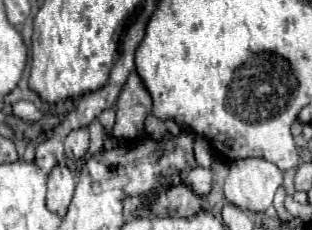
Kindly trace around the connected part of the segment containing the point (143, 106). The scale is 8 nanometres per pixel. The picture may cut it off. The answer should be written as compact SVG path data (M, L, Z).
M132 71L116 101L116 125L112 135L116 139L144 137L144 119L152 109L152 97L144 87L140 75Z

